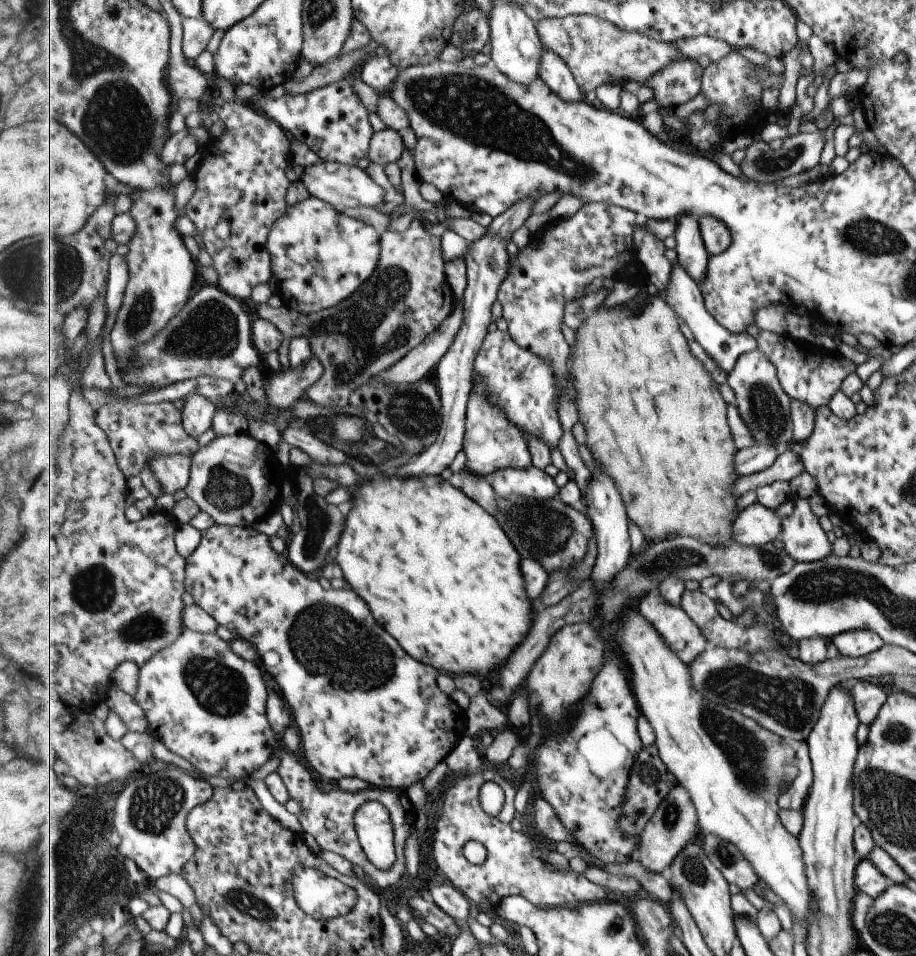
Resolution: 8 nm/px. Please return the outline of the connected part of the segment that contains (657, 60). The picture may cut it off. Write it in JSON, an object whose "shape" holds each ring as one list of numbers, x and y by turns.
{"shape":[[569,15,563,18,546,18,538,24,538,31,543,45,551,47,565,59,573,71,584,94,596,92,604,84,625,85,627,81,640,82,642,85,650,81,654,74,662,71,671,61,682,54,668,42,661,42,640,32,628,31,607,19,597,15]]}

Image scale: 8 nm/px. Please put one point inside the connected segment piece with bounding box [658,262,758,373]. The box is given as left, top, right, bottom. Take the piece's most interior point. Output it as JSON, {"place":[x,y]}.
{"place":[684,294]}

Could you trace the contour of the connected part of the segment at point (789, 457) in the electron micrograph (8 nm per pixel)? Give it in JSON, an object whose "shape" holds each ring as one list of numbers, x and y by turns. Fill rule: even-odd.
{"shape":[[788,447,782,450,775,464,772,464,767,470,754,475,739,477,733,487,734,495,736,497,743,496,749,490,759,490,759,488,773,484,775,481,792,481,805,470,805,465,800,456]]}

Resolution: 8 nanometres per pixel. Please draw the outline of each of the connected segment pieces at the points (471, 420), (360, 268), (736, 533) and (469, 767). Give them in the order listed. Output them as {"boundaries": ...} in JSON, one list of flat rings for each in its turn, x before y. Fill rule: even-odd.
{"boundaries":[[[474,385,468,402,466,418,466,435,464,438,466,456,465,469,486,476,489,480,492,474,505,467,526,469,534,465,526,434,511,419,505,409,492,401,485,385]],[[317,197,289,207,285,216,274,224,266,247,270,250,273,272,280,280,280,290,275,293,281,296,283,306,305,314,316,313,337,306,346,298,353,297,378,270,381,257,382,235,367,223,345,216,328,202]],[[759,502,745,507,734,520,732,538,735,542,750,547,779,543,782,518,776,510]],[[463,736,457,744,453,744,453,750,444,760,449,770,463,773,460,776,462,778,457,779,453,786,447,789,442,815,437,822,435,862,444,876,455,888,475,902,479,910,488,915,493,915,503,900,513,895,524,896,542,909,577,907,585,903,607,900,607,888,594,884,589,878,585,878,583,873,578,874,571,870,558,871,546,861,533,856,531,840,525,834,515,832,511,828,511,822,517,812,517,789,513,788,513,784,507,782,498,771,483,768,483,759,479,758,472,739],[489,781,501,786,506,794,506,803,497,816,485,812,480,801,481,787],[471,840,478,840,487,847,489,856,485,864,474,865,465,858,464,846]]]}

